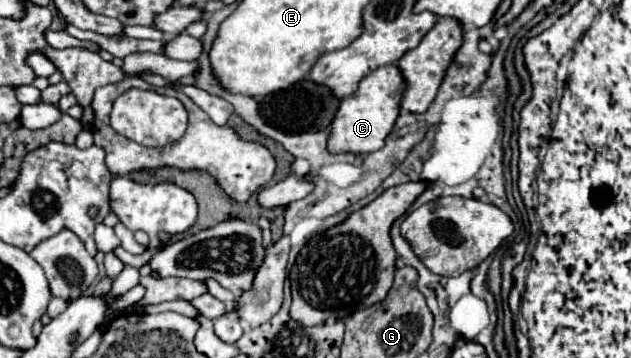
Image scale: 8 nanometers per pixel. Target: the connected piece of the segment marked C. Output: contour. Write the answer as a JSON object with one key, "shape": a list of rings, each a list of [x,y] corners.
{"shape":[[[382,66],[364,76],[358,84],[358,90],[342,98],[338,112],[330,124],[328,136],[328,152],[330,154],[368,154],[380,150],[384,146],[386,136],[390,134],[398,110],[400,110],[400,90],[404,90],[404,82],[400,82],[400,74],[396,74],[396,66]]]}

